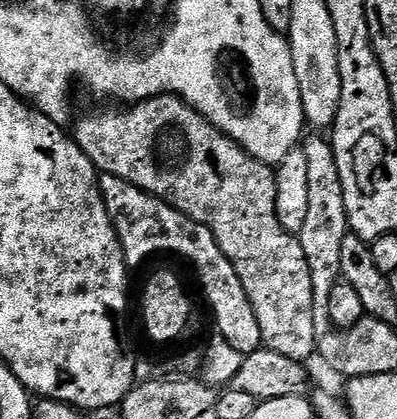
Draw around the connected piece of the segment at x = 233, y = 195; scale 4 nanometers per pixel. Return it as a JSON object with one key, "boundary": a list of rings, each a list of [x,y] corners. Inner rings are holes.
{"boundary":[[[157,95],[144,100],[143,103],[135,103],[129,109],[119,109],[114,105],[107,107],[110,107],[107,111],[88,112],[78,124],[76,124],[77,122],[73,124],[73,127],[75,127],[74,131],[72,130],[72,138],[78,144],[78,148],[88,157],[90,164],[102,175],[120,177],[124,181],[136,185],[142,191],[154,195],[157,199],[163,199],[165,203],[187,215],[191,223],[196,223],[199,228],[209,232],[212,236],[213,246],[226,259],[227,264],[234,268],[236,277],[240,277],[240,285],[244,285],[244,293],[248,293],[248,301],[252,301],[252,313],[256,313],[256,321],[260,321],[262,346],[276,353],[284,353],[284,357],[292,357],[303,361],[309,360],[309,355],[313,356],[316,351],[316,321],[312,317],[312,273],[308,269],[304,249],[298,244],[298,236],[287,233],[284,225],[280,225],[280,221],[276,217],[275,168],[256,161],[256,157],[252,157],[247,153],[239,143],[232,141],[224,133],[220,133],[220,129],[216,129],[216,125],[208,122],[197,109],[191,107],[189,103],[185,103],[179,95]]]}

